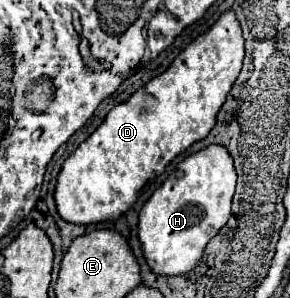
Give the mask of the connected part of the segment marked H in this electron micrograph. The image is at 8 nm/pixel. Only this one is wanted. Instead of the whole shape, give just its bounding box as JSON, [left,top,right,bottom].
[137,144,237,276]

